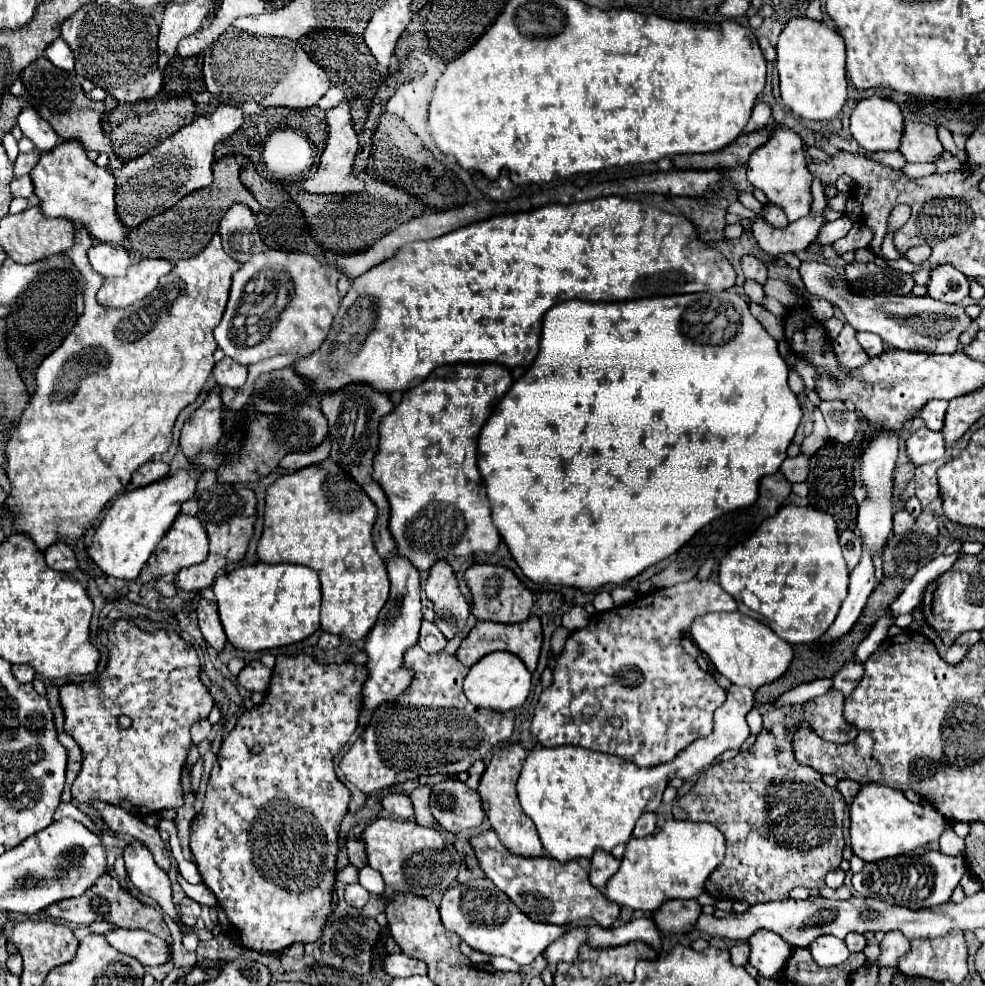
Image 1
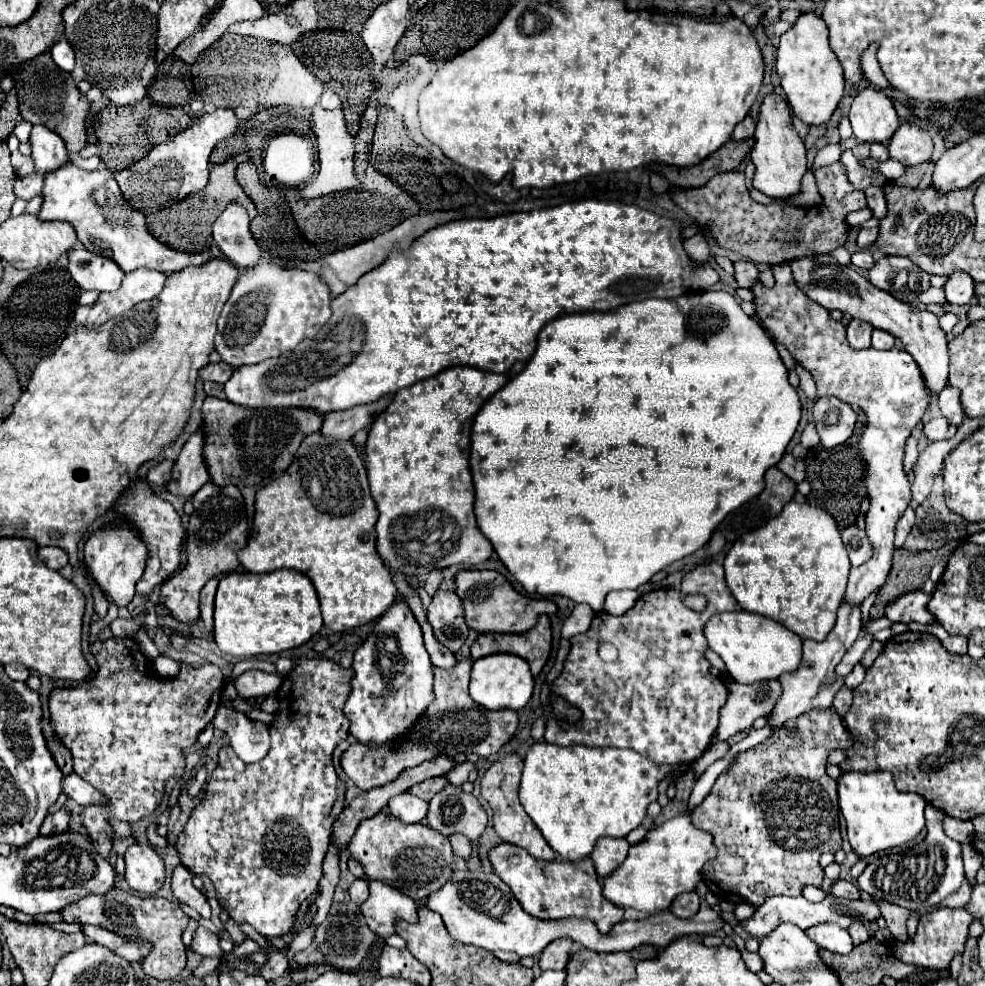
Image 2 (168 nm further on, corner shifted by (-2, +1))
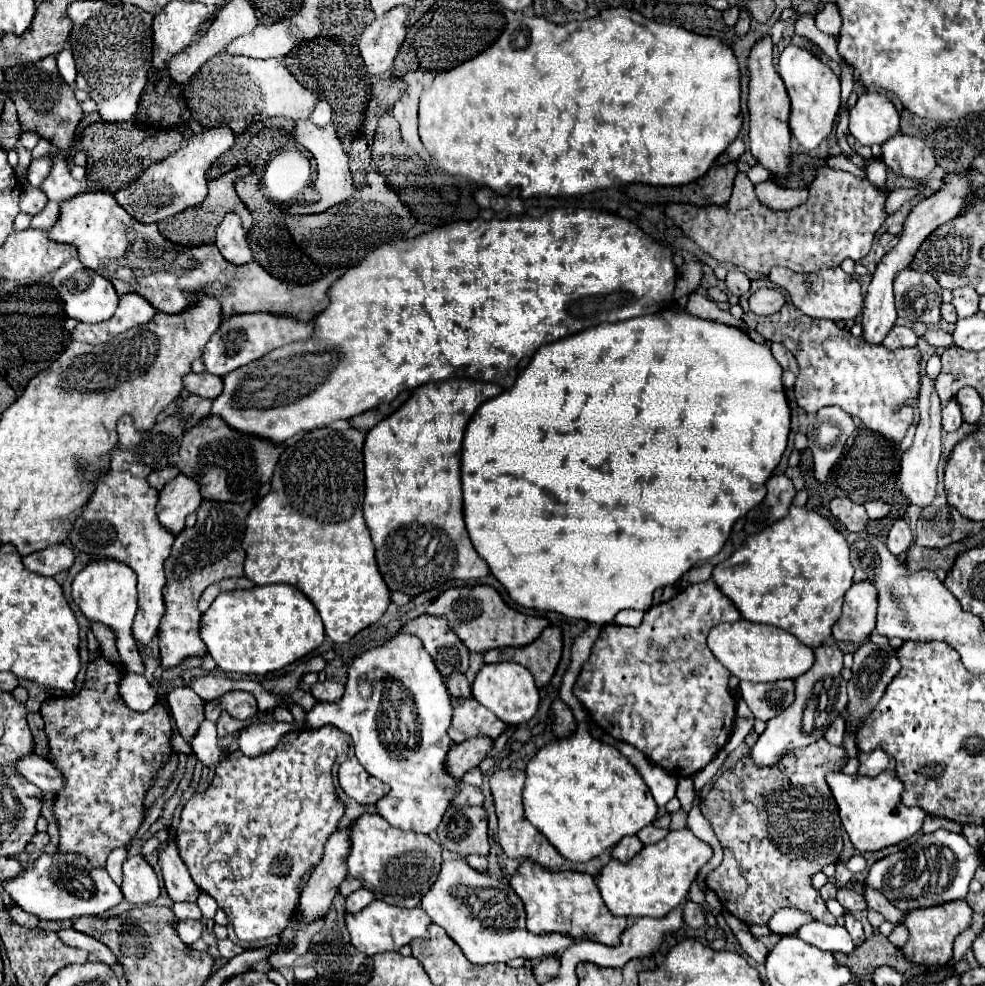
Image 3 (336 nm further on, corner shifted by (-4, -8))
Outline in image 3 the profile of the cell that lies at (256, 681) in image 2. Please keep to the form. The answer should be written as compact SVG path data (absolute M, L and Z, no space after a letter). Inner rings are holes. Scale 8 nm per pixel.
M233 690L233 692L227 692L225 696L219 698L221 706L223 706L223 700L225 700L225 710L237 718L237 720L245 720L245 718L251 718L255 712L257 712L257 700L251 692L243 692L243 690Z

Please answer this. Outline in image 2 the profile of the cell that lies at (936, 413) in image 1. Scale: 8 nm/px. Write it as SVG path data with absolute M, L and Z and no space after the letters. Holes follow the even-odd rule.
M945 387L939 395L939 407L943 411L943 415L947 417L949 423L953 425L961 425L961 421L967 417L959 399L959 389L957 387Z

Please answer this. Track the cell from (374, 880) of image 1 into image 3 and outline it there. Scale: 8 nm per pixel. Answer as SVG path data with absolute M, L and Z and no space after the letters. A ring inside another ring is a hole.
M373 900L361 912L347 916L347 928L349 928L351 940L353 940L355 948L367 956L375 956L379 952L389 952L389 950L397 952L401 946L409 944L413 938L429 936L429 932L427 932L429 924L431 924L431 920L429 920L429 916L425 916L425 912L421 908L413 908L413 910L397 908L397 906L389 906L381 900Z

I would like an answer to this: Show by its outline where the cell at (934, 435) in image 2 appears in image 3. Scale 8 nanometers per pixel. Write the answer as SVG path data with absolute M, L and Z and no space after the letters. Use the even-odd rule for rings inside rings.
M951 398L949 404L943 408L943 430L945 430L945 434L951 434L951 432L959 430L961 424L963 424L961 410L957 408L955 398Z

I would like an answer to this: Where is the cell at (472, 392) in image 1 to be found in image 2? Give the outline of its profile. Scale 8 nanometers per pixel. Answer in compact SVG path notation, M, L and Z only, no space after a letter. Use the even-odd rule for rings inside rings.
M449 367L447 371L441 371L441 373L433 375L431 379L423 379L423 383L415 383L415 385L399 391L395 395L395 399L391 401L391 405L373 421L373 425L369 429L369 435L367 435L367 445L365 445L365 469L367 469L367 477L369 477L371 497L375 501L377 511L379 511L379 519L377 519L377 525L375 525L375 531L377 531L377 553L385 561L385 565L389 565L393 571L403 573L405 577L419 577L419 575L431 573L433 569L445 569L445 567L459 565L459 563L475 565L475 563L483 563L483 561L487 561L491 557L493 547L483 537L483 533L479 533L477 523L475 523L475 515L473 515L475 495L473 495L473 481L471 481L471 471L469 471L469 433L471 433L471 423L475 419L475 413L505 383L507 383L505 375L479 371L475 367Z

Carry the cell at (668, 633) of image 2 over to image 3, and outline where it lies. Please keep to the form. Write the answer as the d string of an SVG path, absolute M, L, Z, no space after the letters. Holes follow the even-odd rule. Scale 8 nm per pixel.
M713 580L691 584L669 602L651 606L637 628L617 624L603 626L591 656L581 668L573 686L575 698L587 708L591 718L605 734L631 744L675 778L687 778L701 772L729 740L735 720L735 700L729 692L729 670L707 648L707 634L721 622L735 622L741 614L733 602L717 588Z

